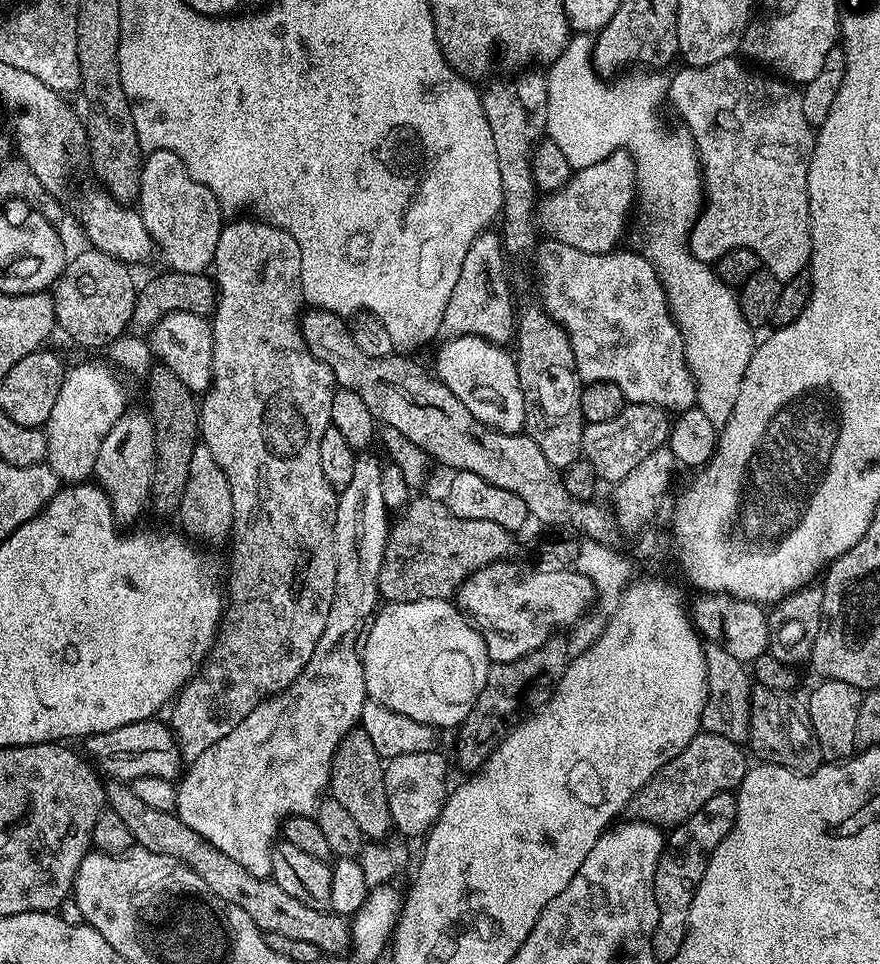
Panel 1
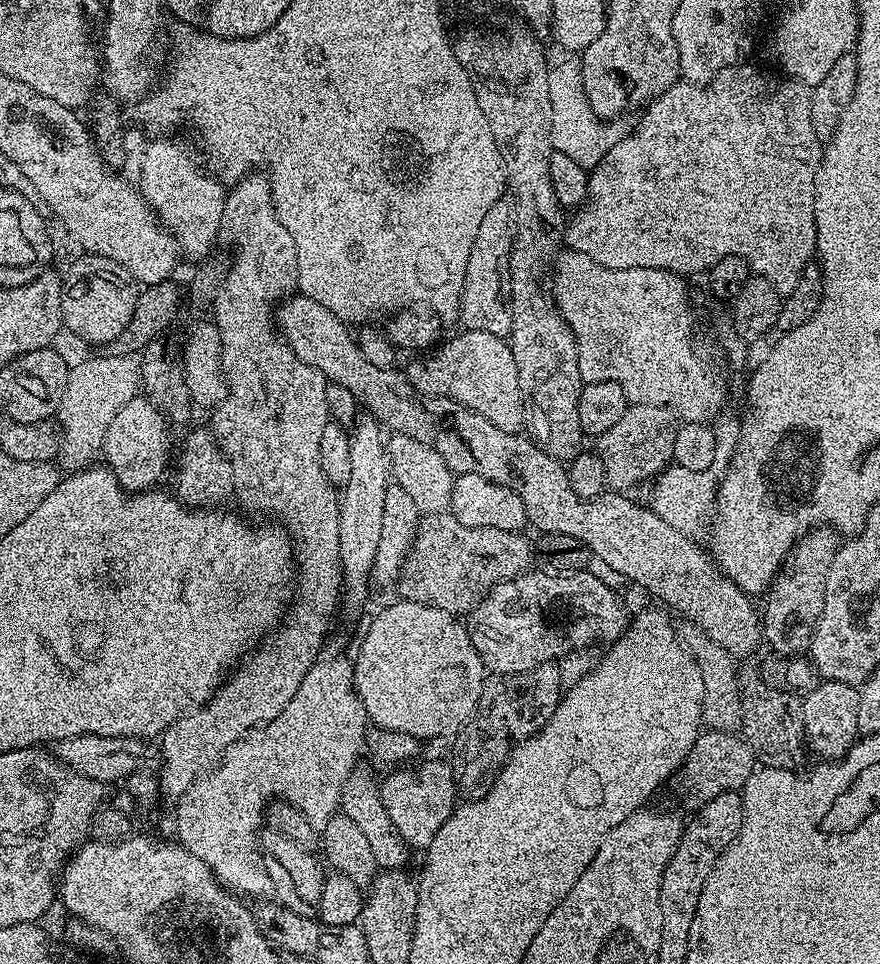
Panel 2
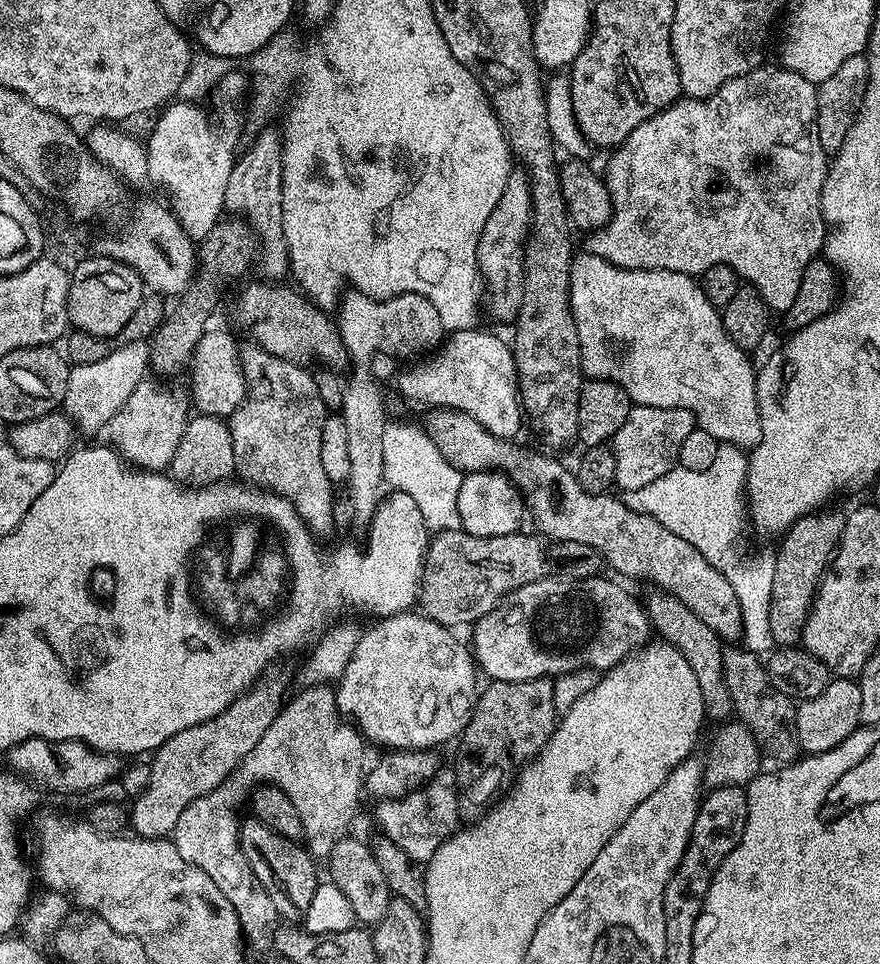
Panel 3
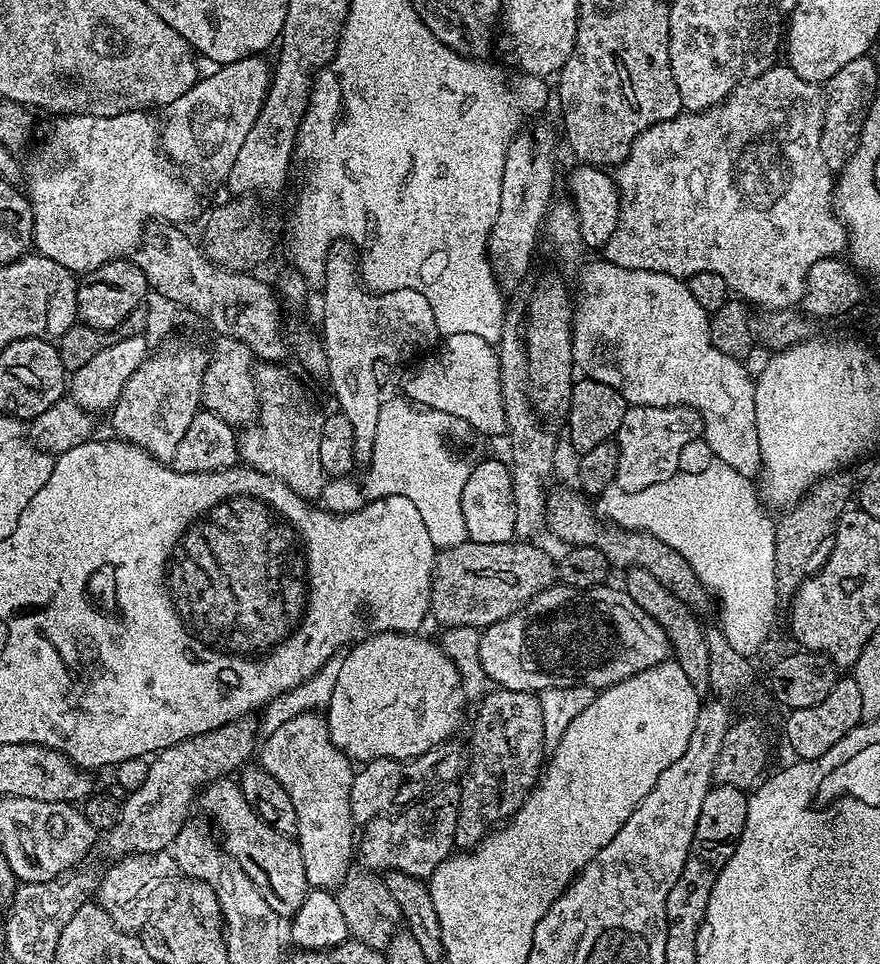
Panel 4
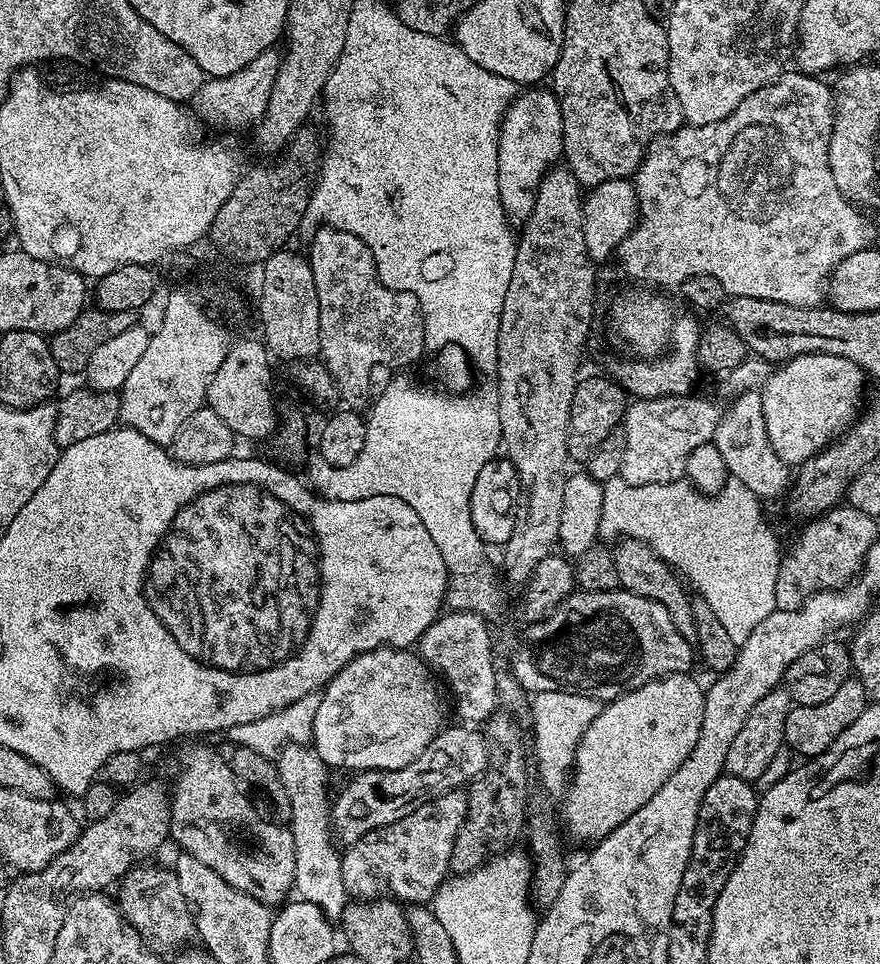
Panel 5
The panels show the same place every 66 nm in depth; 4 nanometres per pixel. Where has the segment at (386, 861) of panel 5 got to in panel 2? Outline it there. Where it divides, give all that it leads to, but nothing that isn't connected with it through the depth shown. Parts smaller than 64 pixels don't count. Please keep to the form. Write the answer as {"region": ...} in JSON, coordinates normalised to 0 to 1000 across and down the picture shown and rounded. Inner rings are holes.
{"region":[[[508,787],[481,788],[472,795],[455,795],[442,800],[445,802],[439,807],[435,806],[432,815],[434,836],[439,836],[443,853],[452,857],[452,865],[457,865],[457,869],[468,882],[485,882],[493,865],[502,861],[507,849],[511,849],[520,833],[520,818],[513,791]],[[473,795],[474,797],[468,797]]]}

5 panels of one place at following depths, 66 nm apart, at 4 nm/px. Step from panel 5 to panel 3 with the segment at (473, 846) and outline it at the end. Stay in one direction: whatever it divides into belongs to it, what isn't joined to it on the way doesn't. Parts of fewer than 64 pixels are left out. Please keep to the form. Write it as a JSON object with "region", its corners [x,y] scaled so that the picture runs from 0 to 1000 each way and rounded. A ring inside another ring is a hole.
{"region":[[[623,703],[593,707],[561,705],[551,718],[549,715],[542,721],[541,732],[522,769],[516,794],[524,852],[544,851],[552,836],[558,835],[583,812],[591,798],[623,772],[634,750],[627,711],[628,706]]]}

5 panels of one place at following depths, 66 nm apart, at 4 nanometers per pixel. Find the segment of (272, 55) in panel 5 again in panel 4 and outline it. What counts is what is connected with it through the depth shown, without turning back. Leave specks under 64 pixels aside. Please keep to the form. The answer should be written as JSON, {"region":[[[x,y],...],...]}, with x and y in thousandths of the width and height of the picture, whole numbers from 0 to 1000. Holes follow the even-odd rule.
{"region":[[[299,57],[281,58],[270,64],[247,70],[245,75],[238,79],[228,78],[207,102],[198,102],[185,113],[186,129],[182,133],[182,151],[188,162],[201,172],[210,175],[219,174],[241,187],[258,188],[261,180],[261,172],[266,172],[266,164],[270,164],[270,155],[275,147],[280,147],[280,139],[289,132],[289,126],[293,122],[293,114],[298,114],[300,103],[305,96],[305,86],[309,83],[307,66],[300,63]]]}

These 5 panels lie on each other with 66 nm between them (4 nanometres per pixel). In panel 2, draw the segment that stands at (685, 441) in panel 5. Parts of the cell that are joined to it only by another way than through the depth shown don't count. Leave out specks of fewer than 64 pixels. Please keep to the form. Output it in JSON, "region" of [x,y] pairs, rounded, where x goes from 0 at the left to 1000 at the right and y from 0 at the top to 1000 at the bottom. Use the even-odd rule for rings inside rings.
{"region":[[[718,419],[676,457],[676,468],[684,475],[684,483],[689,483],[690,505],[695,508],[714,508],[755,489],[765,480],[766,454],[770,443],[770,433],[763,423],[749,423],[738,419]]]}

